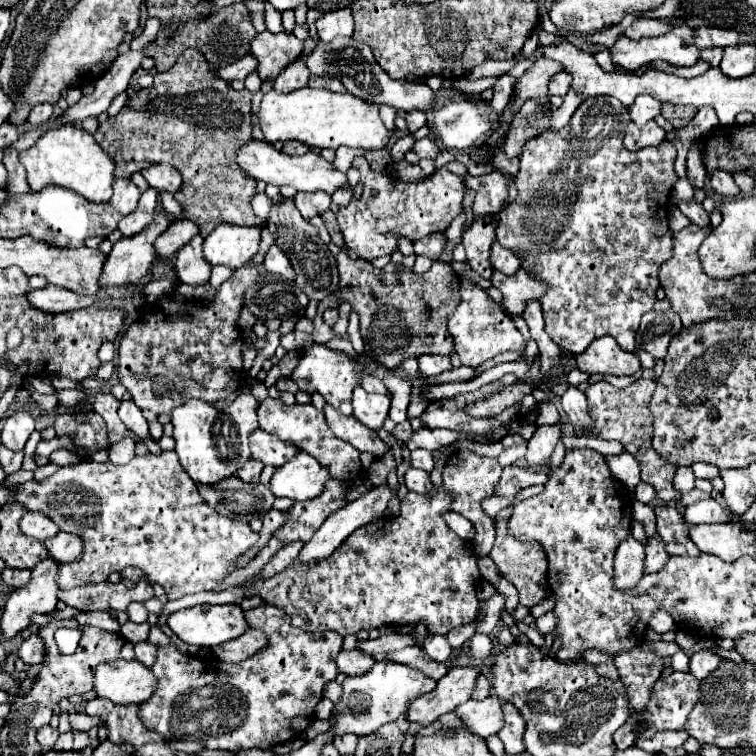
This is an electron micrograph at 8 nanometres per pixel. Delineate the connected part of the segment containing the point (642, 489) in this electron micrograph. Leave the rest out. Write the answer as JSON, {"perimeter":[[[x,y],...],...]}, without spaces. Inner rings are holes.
{"perimeter":[[[640,483],[634,491],[636,491],[636,499],[638,499],[640,503],[650,503],[650,501],[656,497],[654,487],[648,485],[648,483]]]}

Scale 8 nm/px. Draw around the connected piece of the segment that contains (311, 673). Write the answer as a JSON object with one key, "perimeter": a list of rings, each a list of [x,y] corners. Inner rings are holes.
{"perimeter":[[[260,605],[246,611],[250,627],[268,633],[268,645],[242,663],[208,663],[194,655],[182,655],[174,645],[160,649],[158,661],[152,671],[166,671],[166,683],[160,683],[148,703],[140,705],[140,721],[174,741],[198,741],[206,749],[242,751],[242,749],[270,749],[272,745],[286,743],[304,733],[314,721],[314,709],[322,699],[322,689],[328,681],[336,679],[336,655],[342,649],[342,637],[336,631],[306,633],[290,625],[288,615],[272,605]]]}

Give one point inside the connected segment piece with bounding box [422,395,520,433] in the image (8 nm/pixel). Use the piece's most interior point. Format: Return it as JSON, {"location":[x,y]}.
{"location":[449,413]}

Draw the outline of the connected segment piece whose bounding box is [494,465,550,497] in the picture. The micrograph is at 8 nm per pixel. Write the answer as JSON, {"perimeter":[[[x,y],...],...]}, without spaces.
{"perimeter":[[[508,465],[502,471],[500,481],[496,483],[494,495],[498,495],[498,497],[514,497],[520,489],[526,489],[530,485],[536,485],[536,483],[546,485],[548,477],[550,475],[542,473],[542,471],[530,471],[530,469],[520,467],[520,465]]]}

